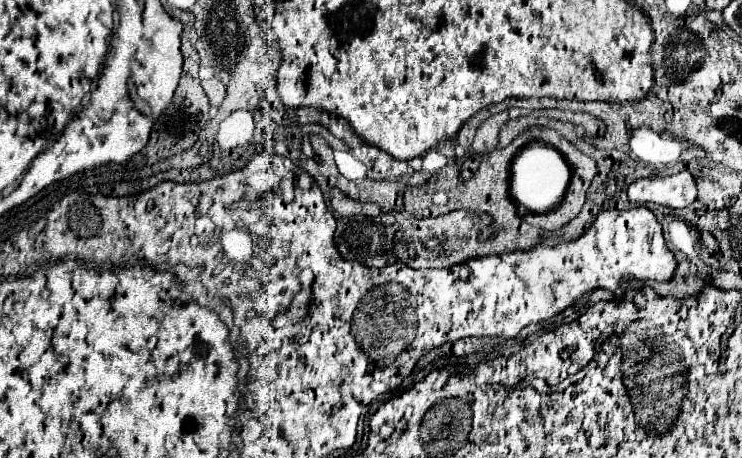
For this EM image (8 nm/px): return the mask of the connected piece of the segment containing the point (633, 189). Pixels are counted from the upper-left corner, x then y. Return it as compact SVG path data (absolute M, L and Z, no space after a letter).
M689 170L665 178L635 180L629 190L629 200L639 204L663 204L667 208L687 208L697 198L697 186Z

